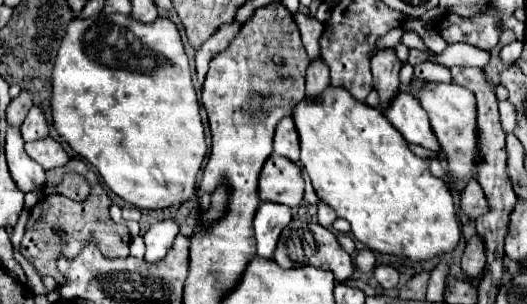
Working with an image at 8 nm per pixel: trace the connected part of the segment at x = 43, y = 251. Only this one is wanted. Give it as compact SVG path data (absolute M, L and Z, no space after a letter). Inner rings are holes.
M99 182L91 184L91 194L83 202L75 202L75 200L63 196L63 194L43 196L33 206L29 222L25 226L25 236L23 236L23 242L21 242L23 258L29 260L35 266L39 276L53 276L61 284L63 276L57 270L57 256L59 256L61 240L53 234L55 228L65 230L65 234L67 234L65 242L69 242L69 240L77 240L79 244L95 242L105 258L125 258L125 256L129 256L129 242L131 242L129 230L123 228L123 226L117 226L111 220L109 206L111 206L111 198Z

